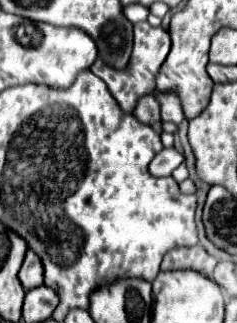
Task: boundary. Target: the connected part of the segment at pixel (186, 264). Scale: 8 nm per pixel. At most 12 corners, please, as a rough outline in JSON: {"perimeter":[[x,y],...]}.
{"perimeter":[[201,245],[177,247],[161,269],[195,269],[211,275],[217,261]]}

